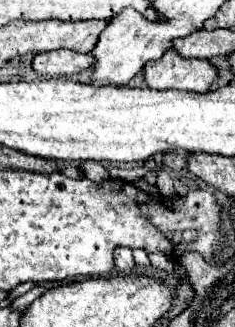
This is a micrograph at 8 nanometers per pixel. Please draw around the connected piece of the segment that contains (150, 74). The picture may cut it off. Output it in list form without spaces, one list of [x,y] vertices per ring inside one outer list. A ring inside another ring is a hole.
[[[168,49],[160,59],[146,63],[144,81],[150,89],[184,89],[204,93],[216,79],[216,69],[210,61],[184,59]]]

